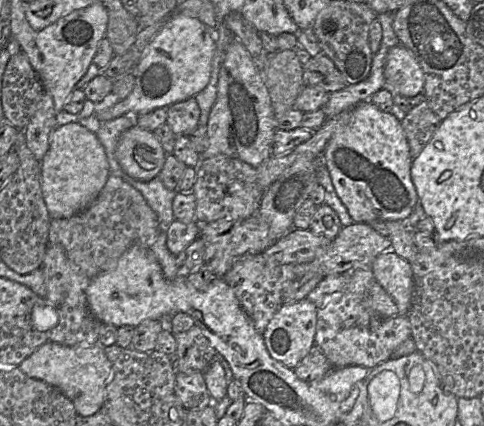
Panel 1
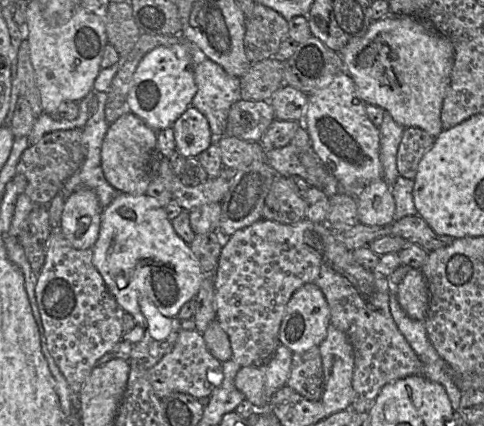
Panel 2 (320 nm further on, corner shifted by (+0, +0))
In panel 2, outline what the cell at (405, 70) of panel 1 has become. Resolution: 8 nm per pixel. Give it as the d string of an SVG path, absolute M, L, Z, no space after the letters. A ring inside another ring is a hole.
M389 14L372 21L367 32L347 43L339 52L344 71L353 79L358 97L366 104L383 108L402 127L417 127L433 137L442 131L441 107L450 82L454 47L429 24L409 15Z

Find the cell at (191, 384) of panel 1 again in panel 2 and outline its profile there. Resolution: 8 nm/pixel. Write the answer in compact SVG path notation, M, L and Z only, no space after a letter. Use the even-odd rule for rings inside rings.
M181 329L172 351L149 368L147 374L155 394L160 399L172 392L190 394L197 399L211 397L224 378L222 363L209 352L202 334L196 329Z

